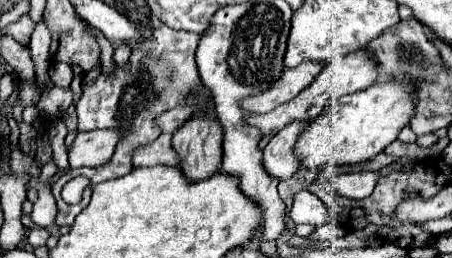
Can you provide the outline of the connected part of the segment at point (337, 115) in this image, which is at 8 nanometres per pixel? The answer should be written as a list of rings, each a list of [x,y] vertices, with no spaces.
[[[397,79],[391,83],[375,83],[363,91],[329,101],[321,115],[307,123],[295,143],[295,155],[307,169],[323,169],[327,165],[359,165],[371,161],[397,139],[397,133],[409,125],[413,111],[415,83]]]

